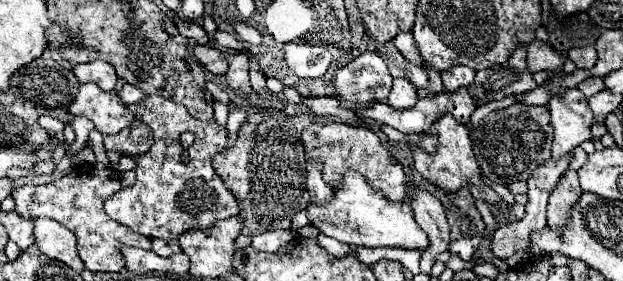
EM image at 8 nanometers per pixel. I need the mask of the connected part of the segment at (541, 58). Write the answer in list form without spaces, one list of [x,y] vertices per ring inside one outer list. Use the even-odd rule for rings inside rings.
[[[534,39],[528,45],[528,69],[530,71],[560,71],[564,63],[564,55],[556,53],[556,49],[544,41]]]

